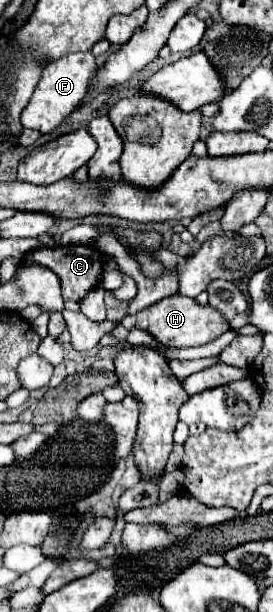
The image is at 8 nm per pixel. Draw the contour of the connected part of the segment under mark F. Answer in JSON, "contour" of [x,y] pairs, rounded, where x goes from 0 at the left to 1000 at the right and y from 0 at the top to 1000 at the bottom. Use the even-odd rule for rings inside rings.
{"contour":[[[337,85],[242,88],[242,95],[168,105],[125,157],[95,173],[95,180],[81,183],[88,209],[125,209],[125,212],[147,212],[154,219],[190,216],[234,193],[249,193],[278,176],[293,176],[300,163],[322,157],[322,144],[352,118],[359,118],[359,105]]]}

